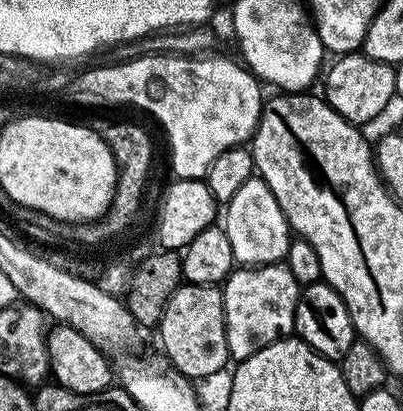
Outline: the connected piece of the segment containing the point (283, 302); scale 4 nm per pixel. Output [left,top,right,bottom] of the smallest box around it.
[223,263,301,362]

